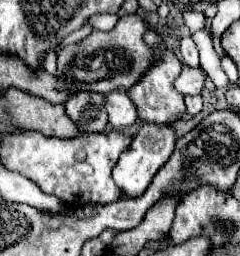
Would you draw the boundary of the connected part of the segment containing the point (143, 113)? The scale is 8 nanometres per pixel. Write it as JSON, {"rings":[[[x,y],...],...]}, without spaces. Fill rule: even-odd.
{"rings":[[[167,49],[161,51],[159,59],[155,61],[155,65],[143,75],[143,79],[139,83],[135,83],[135,87],[131,87],[127,91],[127,95],[133,99],[139,119],[141,121],[153,121],[153,123],[173,123],[179,121],[185,115],[185,103],[183,103],[183,95],[179,91],[175,91],[173,81],[175,77],[181,73],[181,61]]]}

